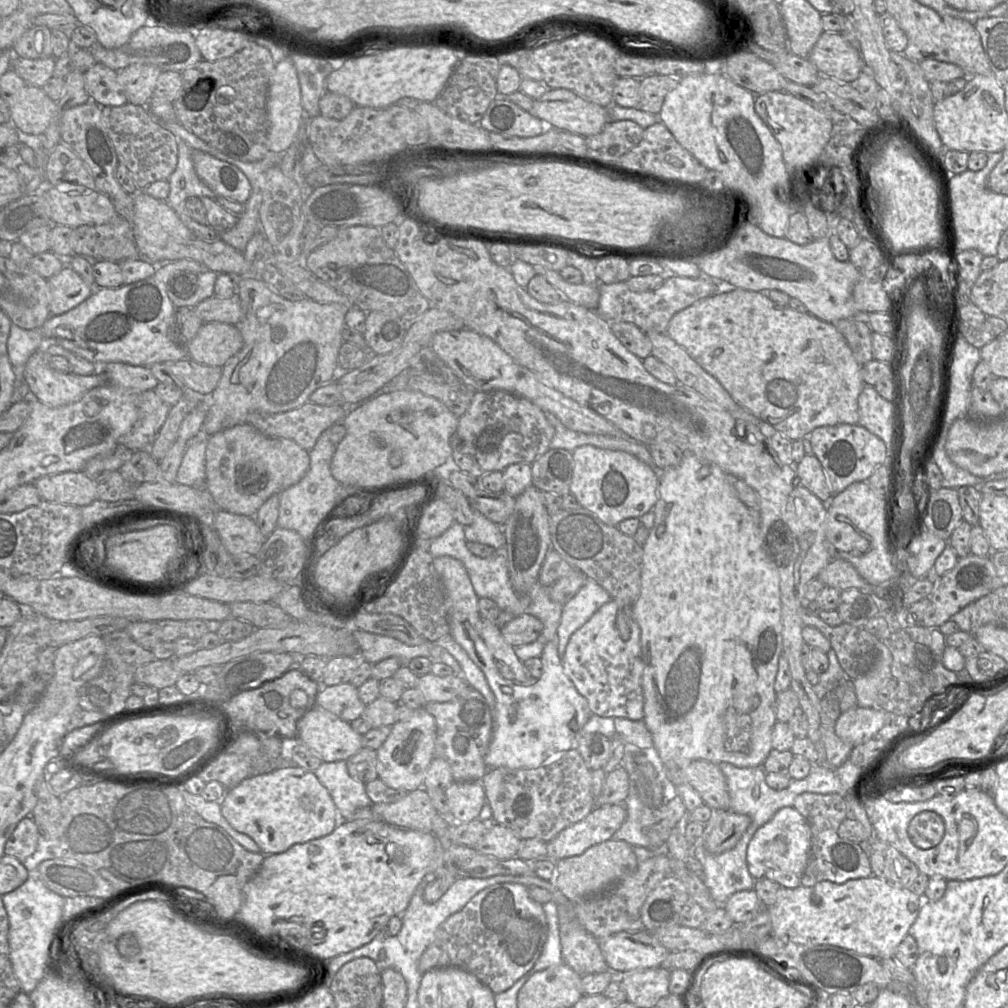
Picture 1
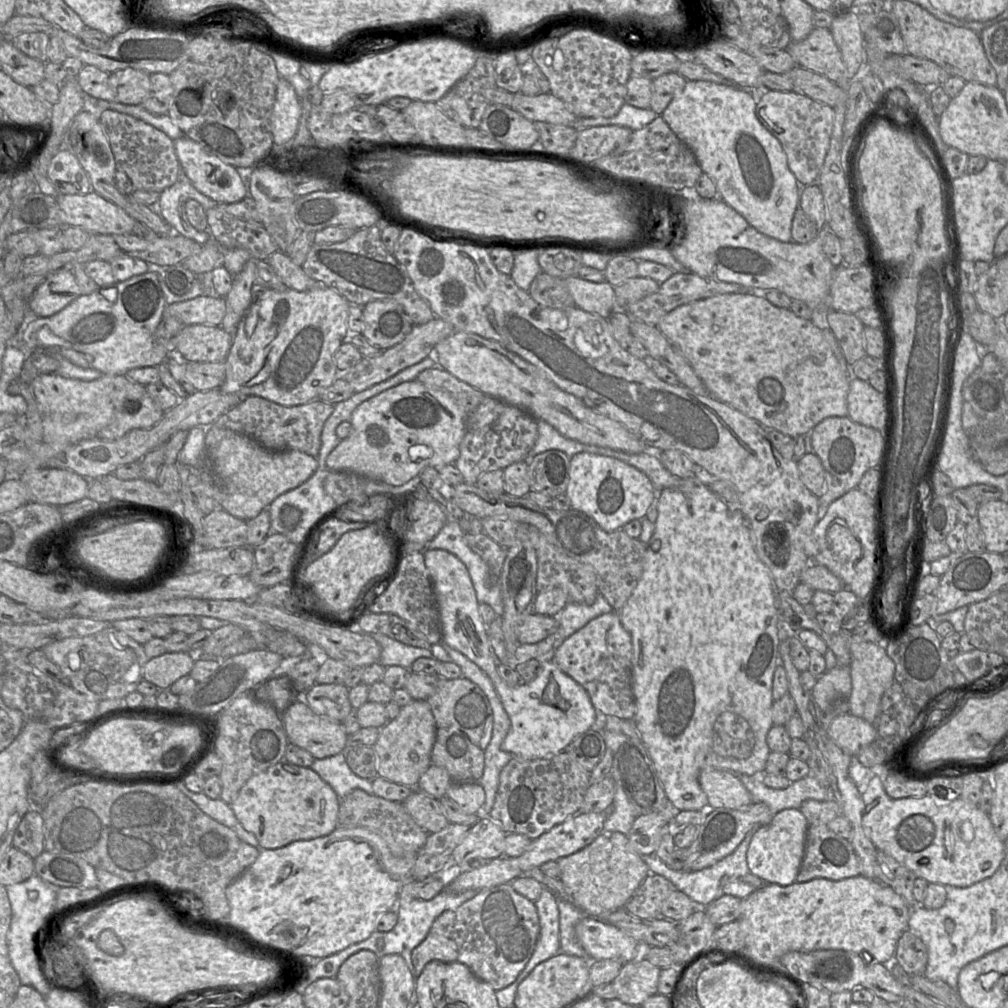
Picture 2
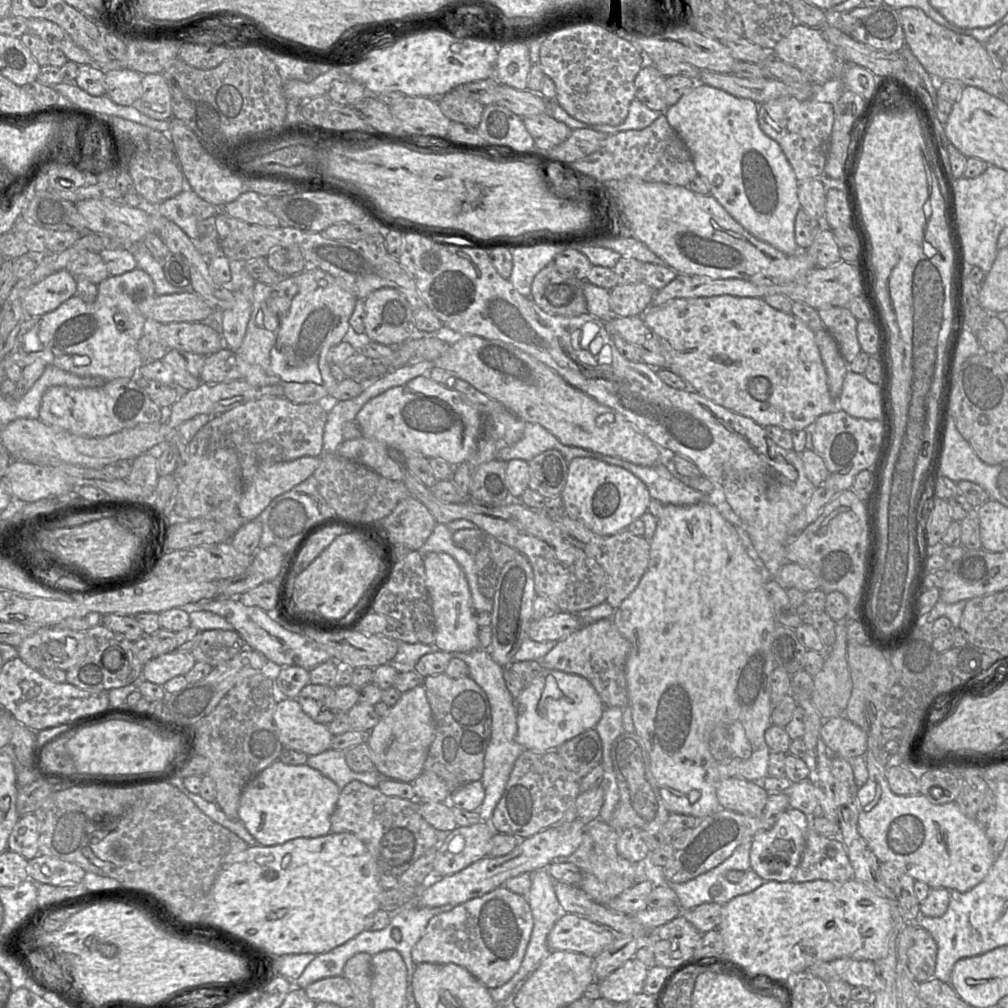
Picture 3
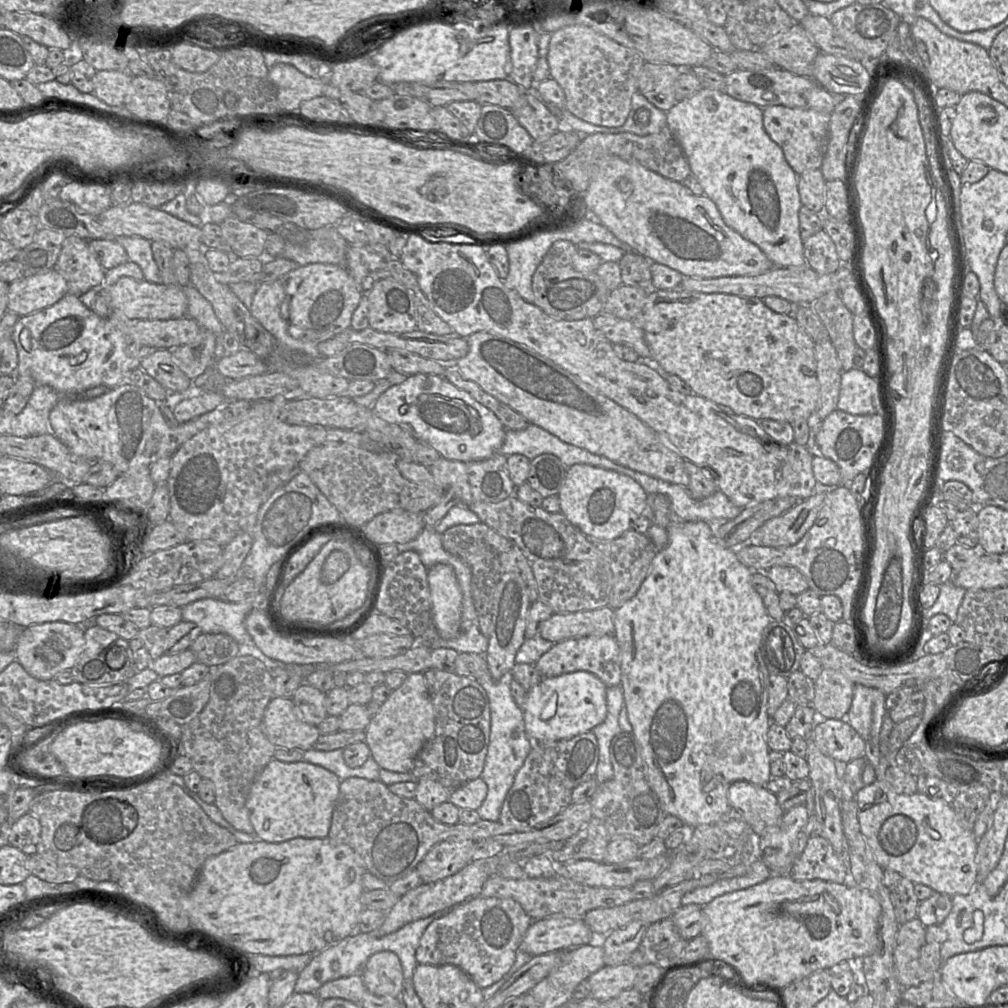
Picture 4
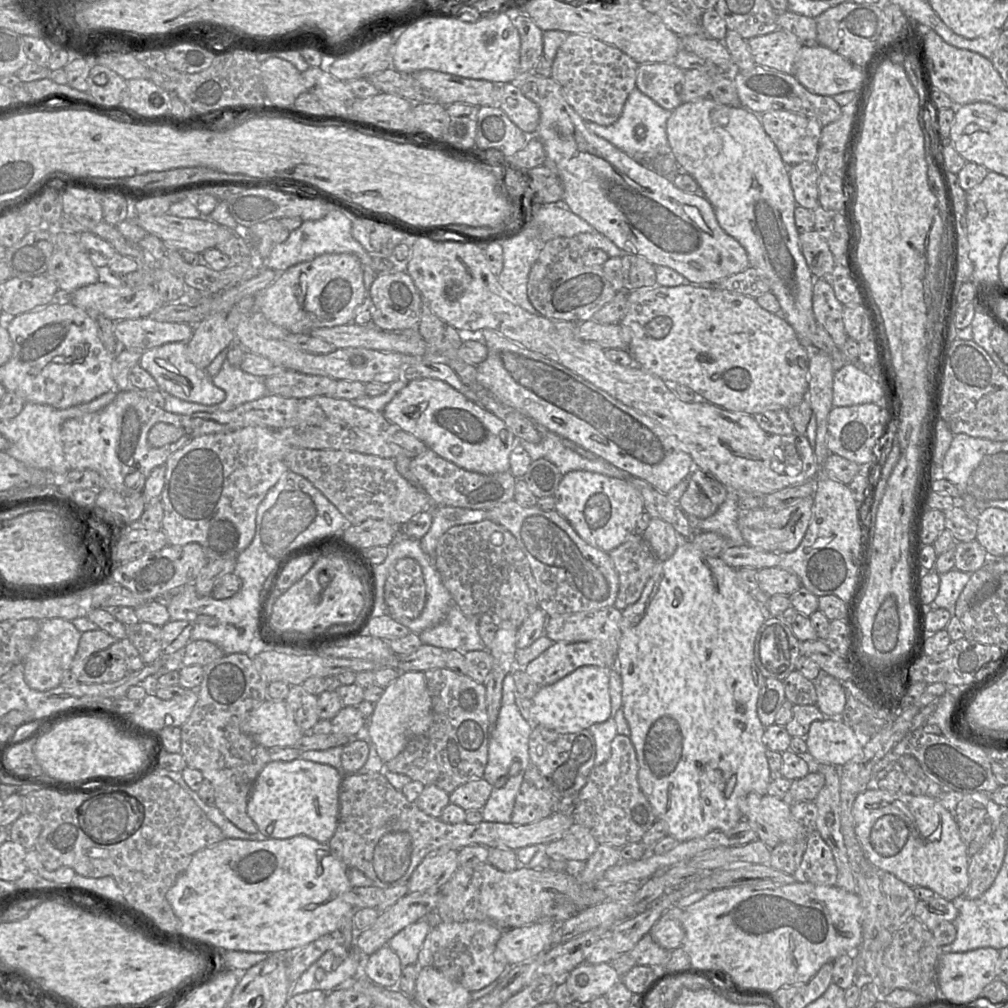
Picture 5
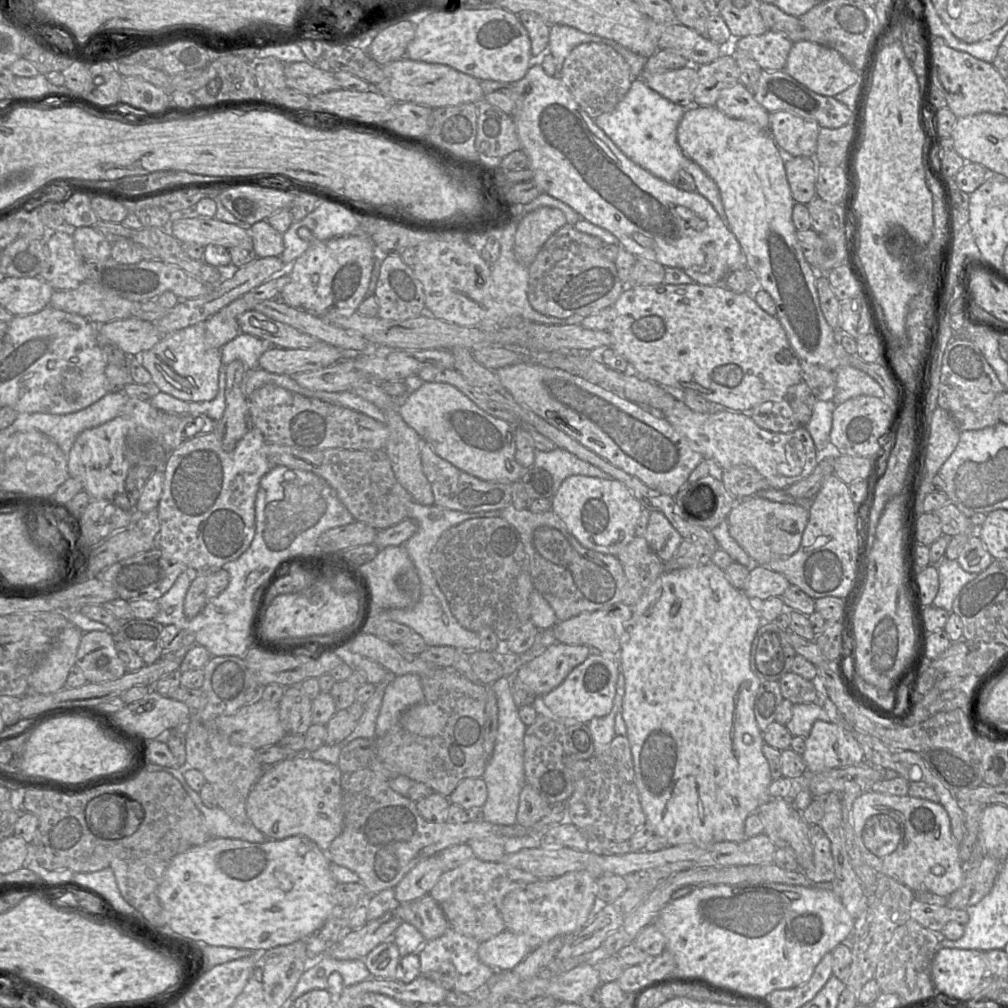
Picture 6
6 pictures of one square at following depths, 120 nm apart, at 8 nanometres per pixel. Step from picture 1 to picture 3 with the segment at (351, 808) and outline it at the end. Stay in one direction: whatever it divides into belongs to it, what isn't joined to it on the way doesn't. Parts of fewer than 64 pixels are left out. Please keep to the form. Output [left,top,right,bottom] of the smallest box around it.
[306,749,379,790]

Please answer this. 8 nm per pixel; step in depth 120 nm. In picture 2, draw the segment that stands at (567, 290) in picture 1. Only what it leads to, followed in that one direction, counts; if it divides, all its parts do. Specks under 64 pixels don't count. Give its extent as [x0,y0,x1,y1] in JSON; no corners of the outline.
[564,276,617,318]

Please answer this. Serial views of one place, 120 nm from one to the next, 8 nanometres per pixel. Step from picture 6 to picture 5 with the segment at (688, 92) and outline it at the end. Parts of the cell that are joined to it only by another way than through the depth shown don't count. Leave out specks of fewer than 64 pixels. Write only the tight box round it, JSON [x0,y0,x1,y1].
[636,62,685,111]

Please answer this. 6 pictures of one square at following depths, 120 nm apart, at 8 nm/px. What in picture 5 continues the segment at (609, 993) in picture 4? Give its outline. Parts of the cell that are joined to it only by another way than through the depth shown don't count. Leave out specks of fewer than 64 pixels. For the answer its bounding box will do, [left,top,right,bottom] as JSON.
[564,962,622,1006]

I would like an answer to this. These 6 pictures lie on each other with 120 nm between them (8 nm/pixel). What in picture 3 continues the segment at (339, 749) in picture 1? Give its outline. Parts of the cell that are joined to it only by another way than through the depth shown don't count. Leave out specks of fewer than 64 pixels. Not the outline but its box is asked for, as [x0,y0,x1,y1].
[273,698,333,756]

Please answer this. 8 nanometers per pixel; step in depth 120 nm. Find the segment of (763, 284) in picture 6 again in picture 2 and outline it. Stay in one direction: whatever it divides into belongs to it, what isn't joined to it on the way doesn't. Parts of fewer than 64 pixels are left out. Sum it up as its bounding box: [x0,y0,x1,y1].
[661,81,801,242]

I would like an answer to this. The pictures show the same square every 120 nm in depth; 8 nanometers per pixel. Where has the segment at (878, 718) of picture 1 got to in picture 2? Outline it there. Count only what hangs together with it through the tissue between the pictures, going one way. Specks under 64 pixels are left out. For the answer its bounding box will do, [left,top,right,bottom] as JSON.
[828,712,878,755]

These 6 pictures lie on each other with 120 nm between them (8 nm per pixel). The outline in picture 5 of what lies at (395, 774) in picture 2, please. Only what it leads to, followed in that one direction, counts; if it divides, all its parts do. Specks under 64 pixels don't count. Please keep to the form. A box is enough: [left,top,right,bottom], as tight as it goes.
[367,671,432,763]

